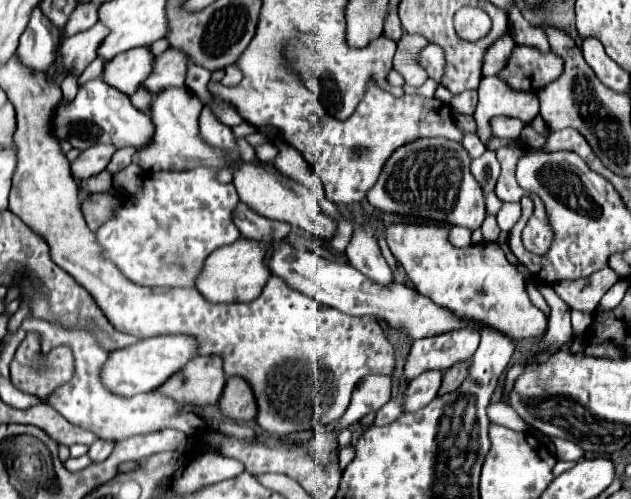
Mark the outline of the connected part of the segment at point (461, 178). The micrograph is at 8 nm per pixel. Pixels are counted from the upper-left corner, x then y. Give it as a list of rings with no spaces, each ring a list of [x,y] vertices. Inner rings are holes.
[[[442,138],[412,140],[410,144],[404,144],[404,148],[396,148],[390,154],[380,178],[374,188],[370,188],[368,202],[376,210],[476,230],[486,218],[486,204],[482,188],[470,172],[470,162],[472,158],[460,142]]]

